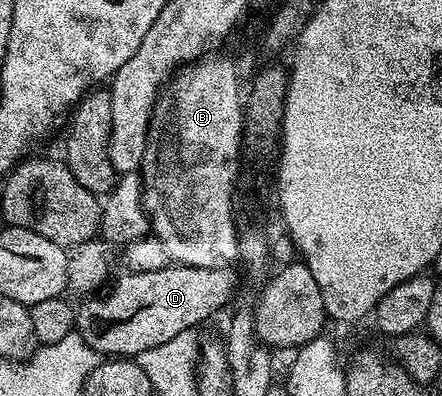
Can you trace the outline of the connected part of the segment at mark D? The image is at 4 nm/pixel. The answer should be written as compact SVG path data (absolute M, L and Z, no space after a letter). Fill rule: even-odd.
M174 262L169 268L130 272L115 282L107 296L99 295L98 301L87 299L90 301L77 309L76 330L103 357L137 358L144 350L176 338L176 334L197 329L197 324L220 311L238 288L238 276L232 269L193 268Z

